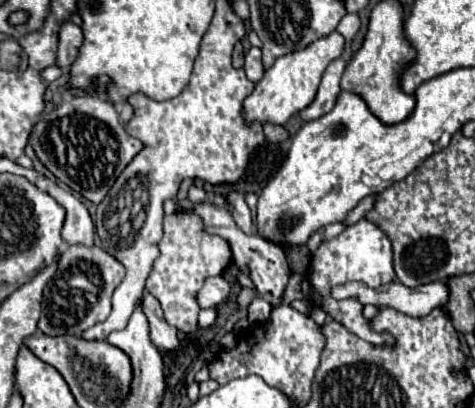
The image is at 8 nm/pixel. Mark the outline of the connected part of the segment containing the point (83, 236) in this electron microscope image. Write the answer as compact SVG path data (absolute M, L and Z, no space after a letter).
M19 170L23 176L27 176L33 184L37 184L41 190L49 192L65 210L67 210L67 220L63 224L61 236L67 244L83 244L83 246L93 246L93 238L95 238L95 224L91 220L89 210L83 206L83 202L79 202L73 194L61 190L59 186L55 186L55 182L51 182L49 178L37 174L35 170Z

